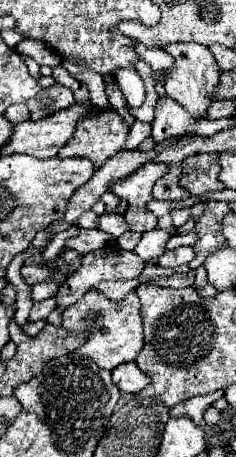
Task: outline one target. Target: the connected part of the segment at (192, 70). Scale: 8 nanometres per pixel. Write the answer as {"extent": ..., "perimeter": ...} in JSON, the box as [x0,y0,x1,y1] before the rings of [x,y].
{"extent":[164,43,220,119],"perimeter":[[[172,43],[166,47],[166,51],[174,57],[174,71],[168,73],[164,87],[166,87],[166,95],[172,97],[174,101],[178,101],[192,119],[204,119],[206,109],[212,103],[216,85],[220,83],[220,71],[218,65],[210,53],[210,49],[206,45],[200,43]]]}

